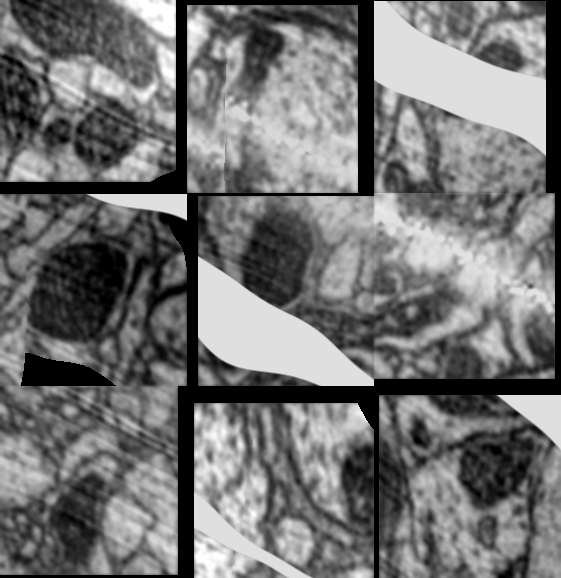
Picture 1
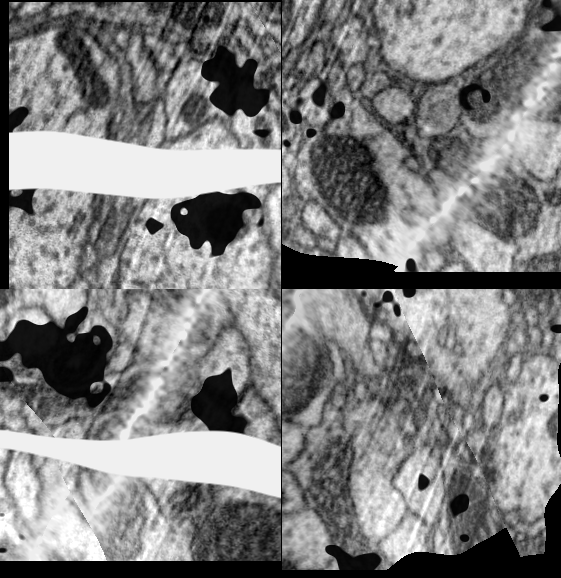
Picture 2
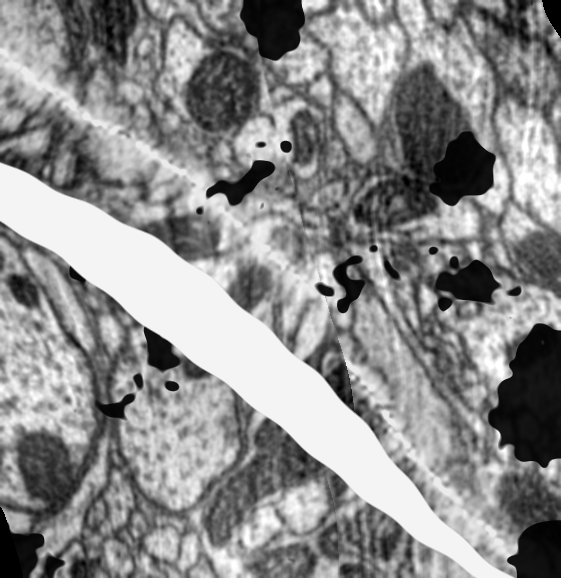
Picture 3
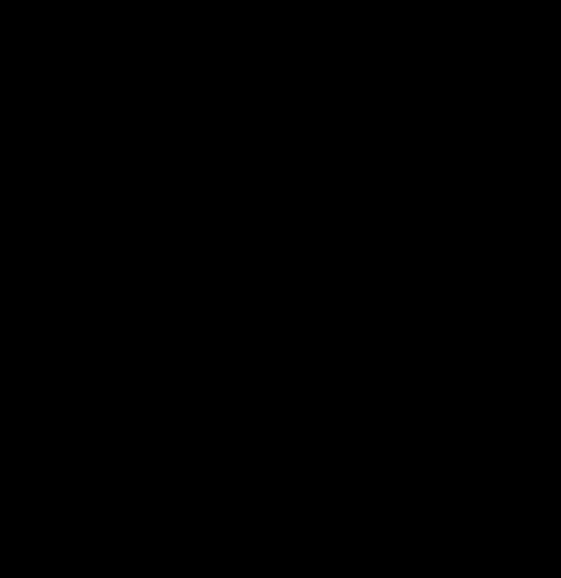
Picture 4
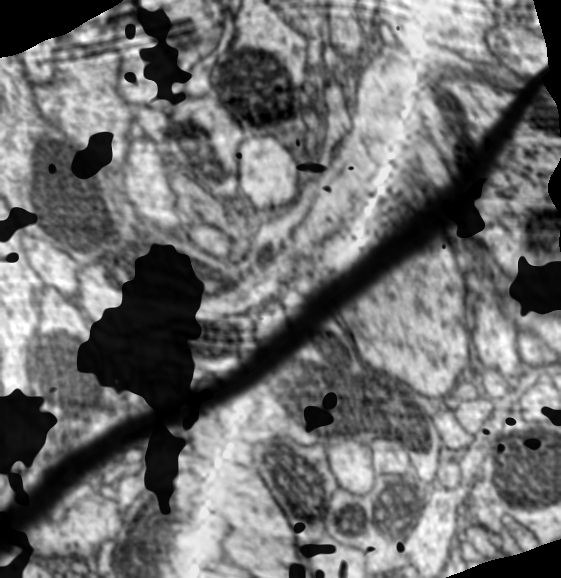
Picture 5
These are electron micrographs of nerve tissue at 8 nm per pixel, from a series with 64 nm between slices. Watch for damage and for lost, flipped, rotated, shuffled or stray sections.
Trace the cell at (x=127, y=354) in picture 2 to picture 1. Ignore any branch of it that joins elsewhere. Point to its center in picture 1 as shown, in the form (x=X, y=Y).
(x=365, y=301)

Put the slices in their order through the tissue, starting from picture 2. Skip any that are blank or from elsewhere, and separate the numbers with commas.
2, 1, 5, 3

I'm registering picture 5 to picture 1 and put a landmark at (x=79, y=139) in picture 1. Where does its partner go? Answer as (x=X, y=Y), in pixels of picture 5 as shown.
(x=375, y=523)

